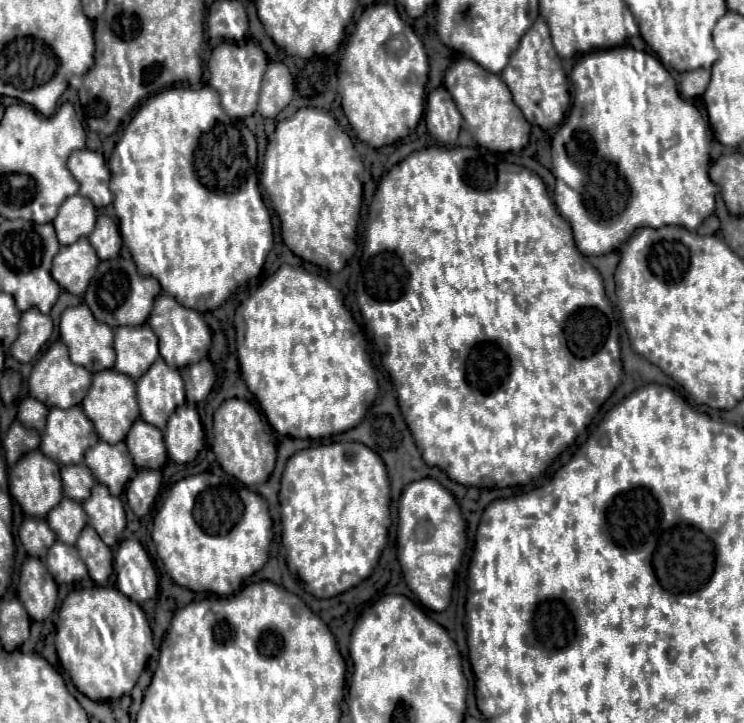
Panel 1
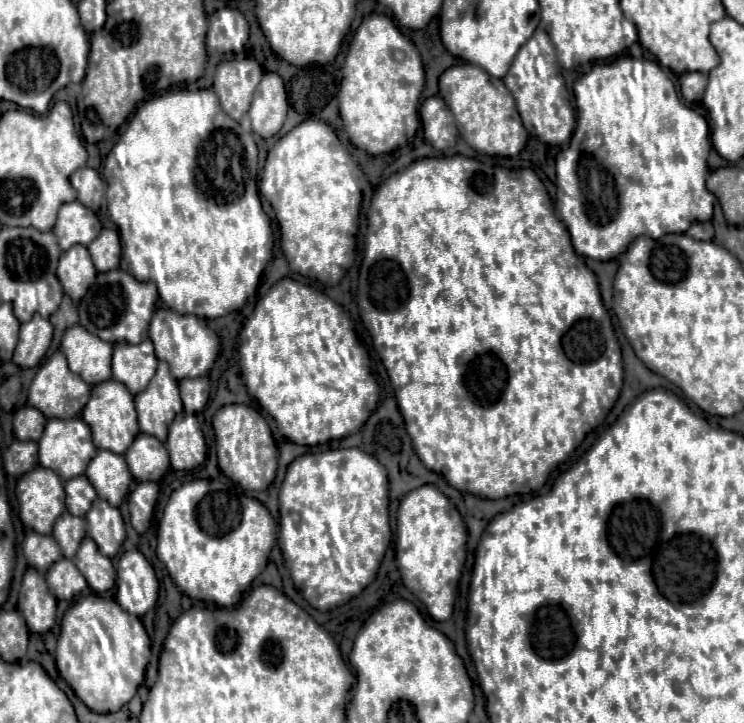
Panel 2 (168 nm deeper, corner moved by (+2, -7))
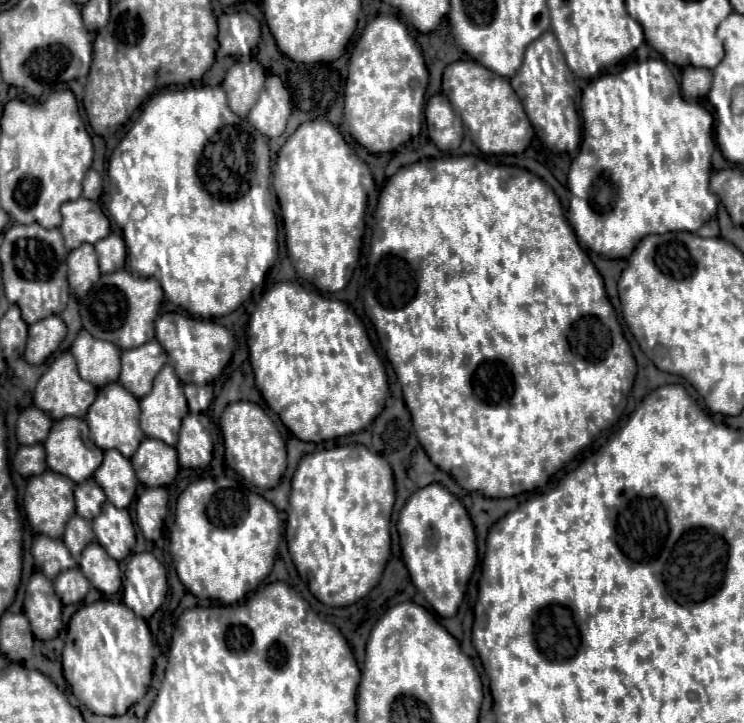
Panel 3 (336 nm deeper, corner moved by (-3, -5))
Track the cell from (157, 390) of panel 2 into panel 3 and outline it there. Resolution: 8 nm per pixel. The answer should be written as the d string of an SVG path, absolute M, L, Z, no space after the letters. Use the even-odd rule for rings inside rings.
M167 363L155 377L151 393L141 399L141 429L147 437L175 445L185 413L187 399L183 395L183 383L175 377L173 365Z

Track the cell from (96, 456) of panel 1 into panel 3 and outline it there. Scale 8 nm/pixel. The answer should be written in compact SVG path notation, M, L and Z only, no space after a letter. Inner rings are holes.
M115 449L105 451L103 465L99 465L99 469L95 471L95 481L99 481L107 495L107 501L111 501L113 505L129 507L135 497L137 477L131 461Z

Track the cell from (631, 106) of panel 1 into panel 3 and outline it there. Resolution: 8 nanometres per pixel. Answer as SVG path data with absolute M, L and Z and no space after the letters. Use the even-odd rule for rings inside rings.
M647 59L647 61L635 61L629 63L621 73L605 73L597 79L593 79L585 89L583 89L583 97L581 97L581 115L583 115L583 143L581 143L581 151L579 155L573 159L569 173L567 173L567 187L573 195L569 203L569 223L573 225L579 241L605 257L611 259L619 259L619 257L629 257L631 251L635 249L637 241L643 239L645 235L651 233L667 233L667 231L697 231L703 223L707 223L711 217L715 217L715 209L717 209L717 195L709 191L709 175L711 175L711 153L715 151L715 143L713 143L713 125L715 119L713 115L703 109L699 103L691 103L685 101L679 89L679 83L675 81L671 69L663 63L663 59Z

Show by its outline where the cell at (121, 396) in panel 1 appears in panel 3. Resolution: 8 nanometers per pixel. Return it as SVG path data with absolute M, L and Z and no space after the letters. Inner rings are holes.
M117 381L99 389L95 403L87 411L87 423L89 423L91 441L95 441L99 449L103 451L117 449L127 459L135 453L139 443L145 439L145 433L139 427L139 401L133 393L127 393L127 389L123 389L123 385L119 385Z

